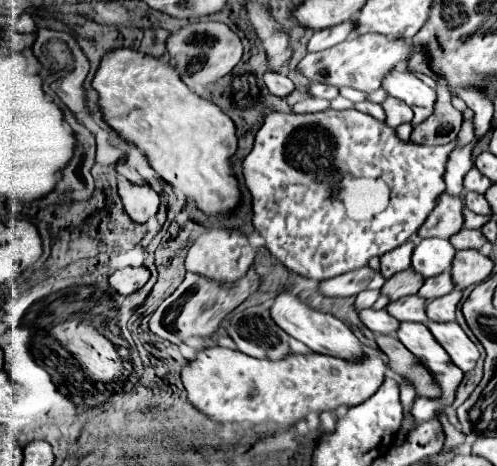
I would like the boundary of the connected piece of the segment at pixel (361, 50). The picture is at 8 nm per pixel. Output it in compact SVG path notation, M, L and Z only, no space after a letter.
M378 34L350 36L342 44L336 44L334 48L328 48L326 52L306 54L298 64L298 72L306 76L310 82L322 82L322 84L330 84L336 88L350 86L364 94L372 94L380 88L382 76L386 76L390 68L398 68L404 62L408 62L410 52L412 52L410 42L388 40L386 36L378 36Z

